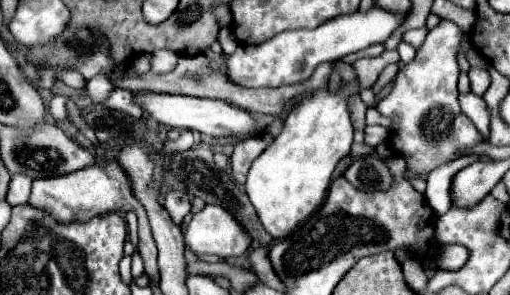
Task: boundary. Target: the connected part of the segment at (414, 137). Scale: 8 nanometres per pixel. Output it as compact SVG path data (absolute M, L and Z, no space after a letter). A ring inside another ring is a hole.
M440 20L440 24L428 32L424 44L418 48L414 62L398 70L390 94L376 106L382 116L392 120L390 148L404 156L410 174L422 178L482 142L482 134L462 114L458 104L456 82L460 66L456 56L462 36L464 30L458 24L452 20Z

